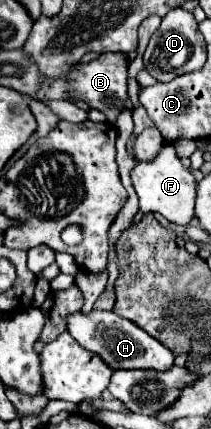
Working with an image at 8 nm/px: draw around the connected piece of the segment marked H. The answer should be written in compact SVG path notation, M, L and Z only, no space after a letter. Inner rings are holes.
M93 309L89 315L81 315L77 311L69 317L67 329L83 347L89 347L89 351L101 355L101 359L105 359L105 363L109 363L109 367L113 367L113 369L167 371L173 367L173 361L175 361L175 355L167 347L163 347L155 337L145 333L133 321L127 321L119 315L111 315L111 311L95 311Z

